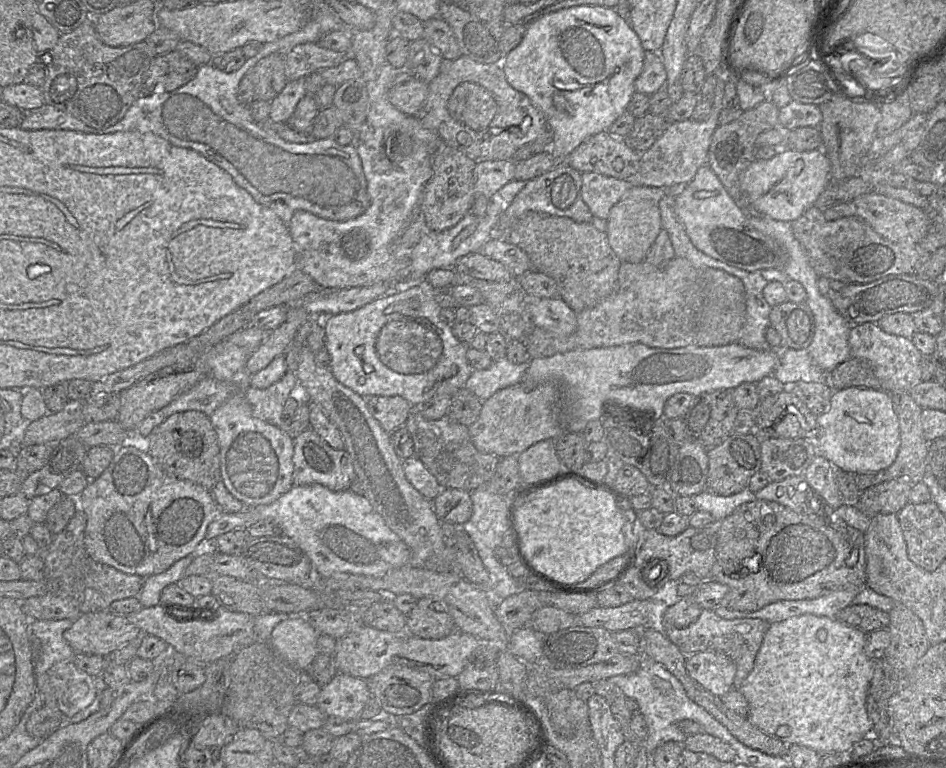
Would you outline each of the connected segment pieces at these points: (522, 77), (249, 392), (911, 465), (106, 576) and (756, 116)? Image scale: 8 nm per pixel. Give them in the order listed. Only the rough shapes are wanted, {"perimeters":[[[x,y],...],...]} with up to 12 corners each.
{"perimeters":[[[613,8],[527,24],[507,82],[567,156],[627,110],[645,51]],[[286,372],[268,388],[248,387],[253,416],[288,432],[283,409],[297,383]],[[892,393],[900,430],[894,462],[853,475],[860,491],[896,478],[922,482],[929,442],[920,407],[908,393]],[[78,509],[39,552],[46,595],[81,614],[138,597],[145,578],[93,560]],[[771,100],[718,125],[707,164],[746,217],[768,216],[742,191],[756,138],[778,126]]]}

